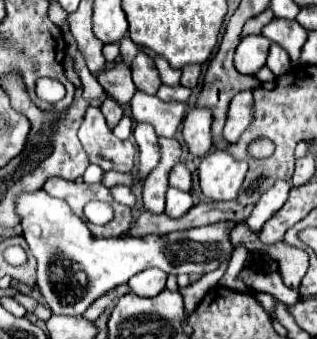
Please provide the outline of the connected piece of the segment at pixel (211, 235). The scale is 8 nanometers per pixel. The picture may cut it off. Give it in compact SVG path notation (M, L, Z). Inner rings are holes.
M46 191L20 195L18 215L22 217L28 249L38 261L36 287L44 295L52 313L58 315L82 315L94 299L106 295L106 291L112 291L122 283L128 283L132 275L150 267L158 267L172 275L186 273L202 277L204 273L218 269L218 265L226 261L234 249L228 241L228 231L234 223L214 223L166 235L122 235L94 239L86 223L70 211L68 203L50 197Z

